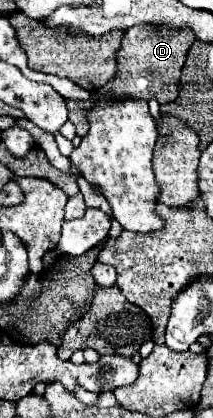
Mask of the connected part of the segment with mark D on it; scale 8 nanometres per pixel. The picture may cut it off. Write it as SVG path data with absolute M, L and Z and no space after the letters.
M141 24L125 30L123 44L117 52L117 74L97 92L103 96L113 92L119 98L137 98L137 100L155 98L159 104L173 102L179 96L181 68L193 42L195 34L191 28L171 28L171 26L155 28L151 24Z

